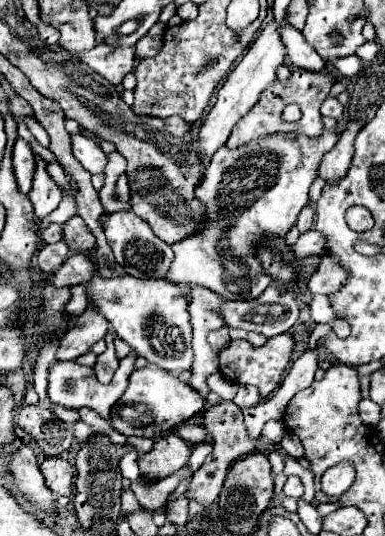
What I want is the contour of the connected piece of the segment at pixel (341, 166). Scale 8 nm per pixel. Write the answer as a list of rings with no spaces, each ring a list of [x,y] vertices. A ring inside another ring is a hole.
[[[349,121],[347,129],[341,133],[337,145],[323,155],[319,169],[317,169],[317,177],[323,179],[325,183],[335,183],[341,181],[343,175],[347,175],[349,163],[351,163],[351,155],[353,155],[353,139],[359,133],[361,125],[355,121]]]

